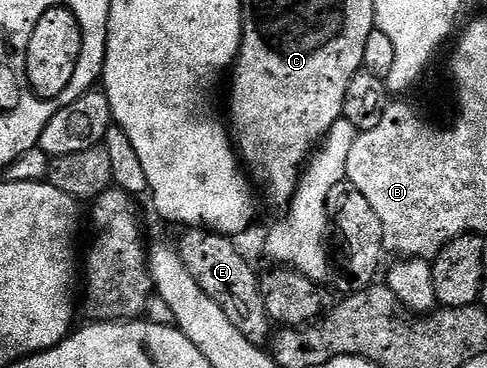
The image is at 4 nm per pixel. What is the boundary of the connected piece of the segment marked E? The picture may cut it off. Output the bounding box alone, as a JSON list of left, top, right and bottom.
[178,228,270,345]

